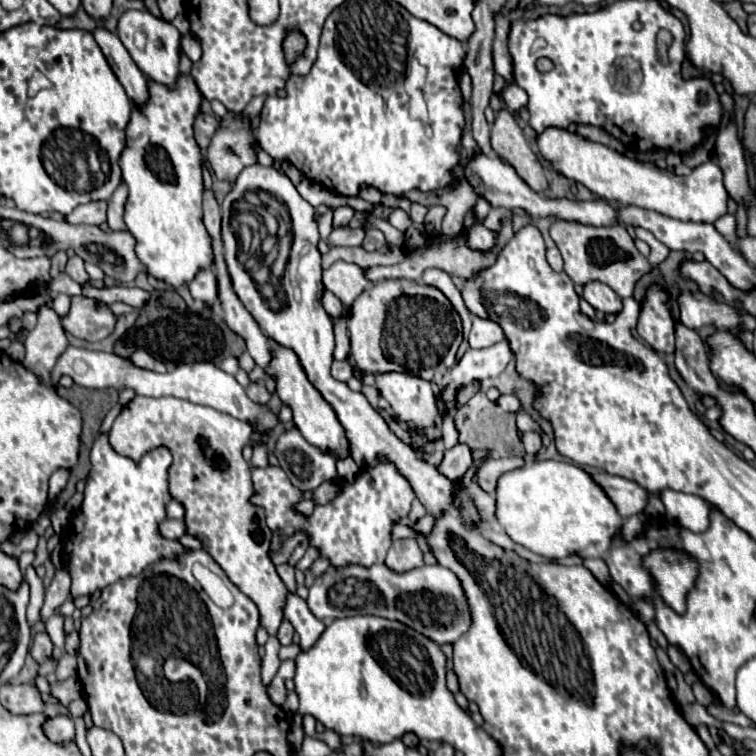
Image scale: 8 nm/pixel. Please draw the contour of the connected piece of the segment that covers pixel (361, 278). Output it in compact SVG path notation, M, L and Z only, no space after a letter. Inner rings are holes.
M335 262L331 268L323 272L323 284L329 292L333 292L347 308L351 308L353 300L371 286L365 276L365 270L357 264Z

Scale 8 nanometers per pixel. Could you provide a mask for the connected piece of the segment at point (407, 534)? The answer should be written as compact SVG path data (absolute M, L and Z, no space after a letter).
M411 518L399 520L399 524L395 524L395 538L417 538L417 536L421 536L413 526L415 526L415 522Z

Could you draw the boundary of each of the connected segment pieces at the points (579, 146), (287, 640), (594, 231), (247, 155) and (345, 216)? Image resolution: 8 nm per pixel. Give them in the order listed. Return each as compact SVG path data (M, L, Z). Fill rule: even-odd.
M557 126L545 128L541 134L535 136L535 142L539 154L551 164L555 172L587 186L593 194L607 202L619 202L625 206L635 204L677 220L709 224L727 214L727 190L723 188L723 174L717 162L709 160L693 168L689 176L677 176L673 172L669 174L669 170L655 166L653 162L639 162L627 158L605 144L591 142L577 132L569 132Z
M285 620L283 624L281 624L281 628L279 628L279 632L277 632L277 638L279 638L279 642L283 644L283 646L291 646L293 644L293 626L291 626L291 622L289 620Z
M553 220L551 238L555 240L563 262L565 262L565 272L575 284L587 284L591 280L605 282L611 286L617 296L627 298L633 294L635 282L651 270L651 264L647 258L639 254L639 250L633 244L633 238L627 234L627 230L621 224L615 226L587 226L581 222L569 222L569 220Z
M233 112L221 120L221 128L207 148L207 160L219 180L233 182L247 164L257 162L257 152L251 148L253 140L255 134L251 132L249 122L237 120Z
M341 206L333 212L333 228L341 228L341 226L347 226L349 220L353 218L355 210L349 208L349 206Z

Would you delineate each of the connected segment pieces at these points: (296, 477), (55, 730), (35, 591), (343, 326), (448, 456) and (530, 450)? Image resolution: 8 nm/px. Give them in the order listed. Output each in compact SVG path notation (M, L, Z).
M293 426L287 428L275 442L275 456L279 466L297 488L315 490L321 482L337 478L335 458L329 450L315 448Z
M57 716L57 718L49 718L47 724L43 726L47 732L47 738L53 742L67 742L75 738L75 726L73 720L67 716Z
M29 566L25 570L25 582L31 588L31 600L29 600L29 606L27 606L27 622L29 622L29 626L33 626L33 624L39 622L39 612L41 612L41 606L43 606L43 600L45 600L45 584L37 576L33 566Z
M347 318L333 320L335 324L334 359L343 360L349 356L349 336L347 336Z
M457 444L451 450L445 450L445 460L439 466L439 472L443 472L443 476L457 480L461 476L465 476L465 472L469 470L469 466L473 464L471 458L471 450L465 444Z
M537 432L523 434L523 446L525 446L527 454L537 454L541 448L541 436Z

